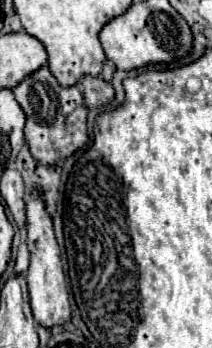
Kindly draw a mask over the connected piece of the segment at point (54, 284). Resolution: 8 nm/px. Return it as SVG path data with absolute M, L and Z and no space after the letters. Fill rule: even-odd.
M32 192L26 198L26 230L28 230L28 250L30 250L30 266L26 272L28 278L28 290L30 290L30 306L36 322L44 328L62 326L70 320L70 302L68 302L68 290L66 290L66 278L62 270L60 260L60 246L54 238L52 230L52 218L48 216L44 202L38 192Z

